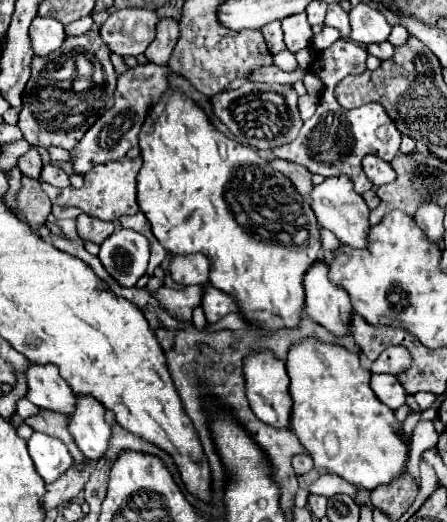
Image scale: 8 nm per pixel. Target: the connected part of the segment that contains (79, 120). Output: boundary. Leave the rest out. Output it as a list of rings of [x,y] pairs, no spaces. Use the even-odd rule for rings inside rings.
[[[94,26],[86,38],[84,36],[74,36],[72,40],[66,38],[64,48],[58,50],[58,54],[54,54],[52,58],[36,56],[32,60],[32,76],[26,84],[24,94],[22,94],[22,112],[20,112],[20,122],[18,122],[18,128],[22,130],[28,144],[42,146],[42,148],[48,148],[50,144],[66,148],[66,150],[74,148],[76,142],[84,136],[84,132],[102,116],[100,110],[112,108],[118,74],[114,72],[108,56],[110,56],[110,50],[102,44],[98,26]],[[88,38],[90,38],[90,44],[86,42]],[[82,52],[86,52],[94,64],[94,74],[92,74],[94,92],[90,92],[90,90],[84,92],[84,98],[74,94],[72,90],[70,92],[66,92],[66,90],[64,92],[48,92],[48,88],[52,88],[54,80],[56,80],[54,70],[58,70],[58,64],[66,64],[66,54],[82,54]],[[50,70],[52,70],[52,74],[50,74]]]

